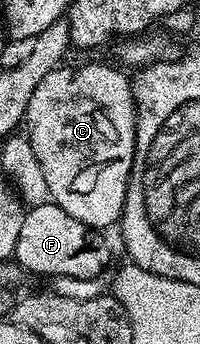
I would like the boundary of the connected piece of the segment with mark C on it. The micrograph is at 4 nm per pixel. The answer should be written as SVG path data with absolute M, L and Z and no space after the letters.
M98 61L82 65L79 69L66 68L48 71L48 75L40 79L28 103L24 129L32 143L32 151L36 151L36 160L44 171L50 201L64 207L72 219L80 219L80 223L89 229L106 231L109 225L117 226L122 220L122 208L134 162L138 122L138 116L134 113L134 87L131 78L121 73L121 68L113 69Z

